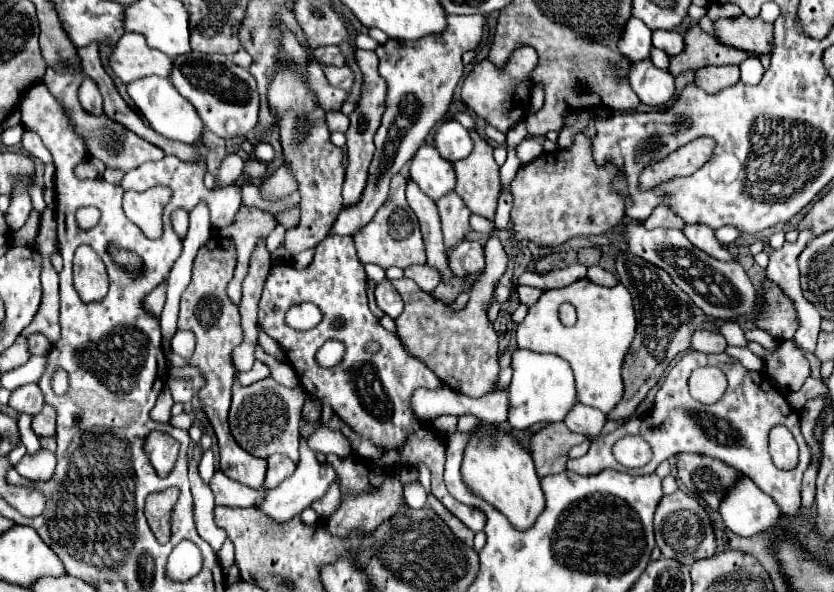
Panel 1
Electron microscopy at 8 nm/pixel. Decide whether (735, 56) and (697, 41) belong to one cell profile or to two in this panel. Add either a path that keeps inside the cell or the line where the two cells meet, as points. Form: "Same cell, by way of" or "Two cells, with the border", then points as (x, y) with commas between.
Same cell, by way of (722, 51)

